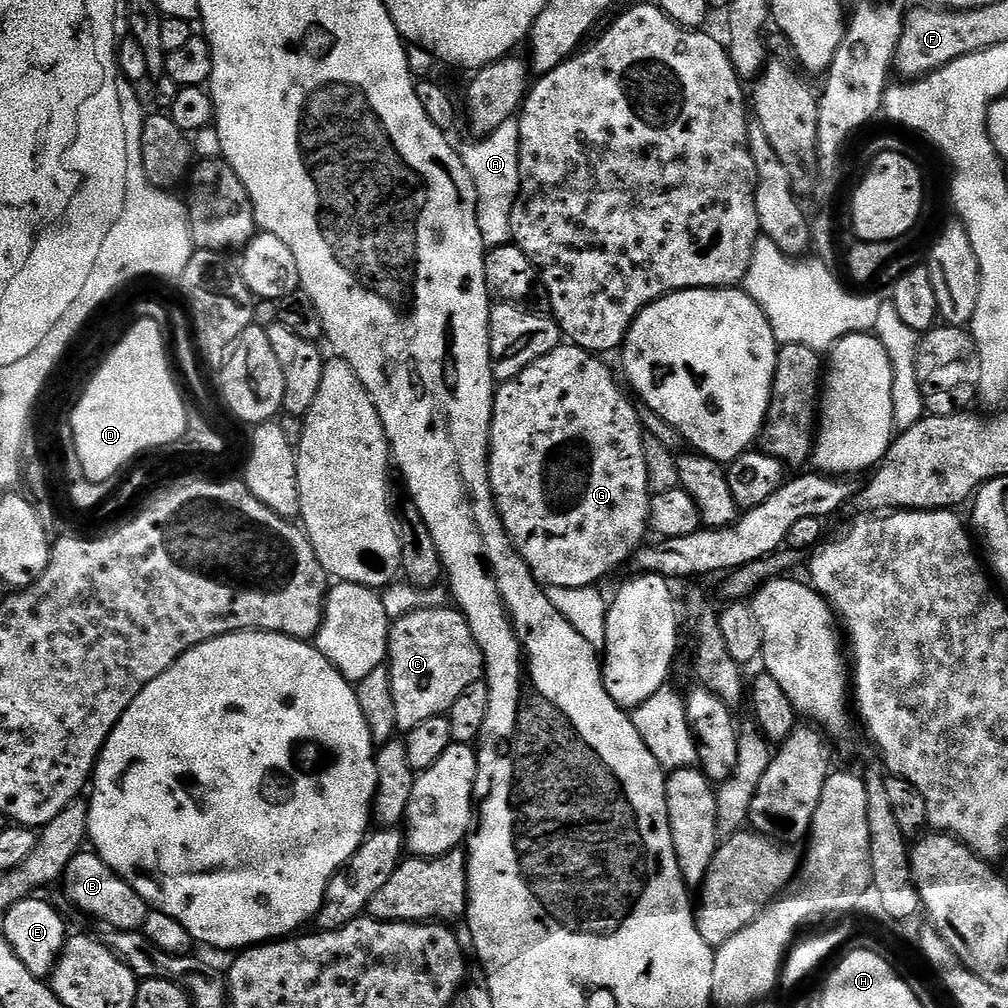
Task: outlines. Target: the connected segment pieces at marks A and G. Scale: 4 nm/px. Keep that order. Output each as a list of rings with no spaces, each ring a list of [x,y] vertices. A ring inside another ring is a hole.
[[[512,119],[498,126],[491,134],[476,138],[459,149],[468,171],[470,192],[476,205],[478,234],[482,234],[485,249],[497,248],[512,238],[512,207],[520,189],[520,122]]]
[[[571,342],[561,343],[560,347],[555,348],[550,354],[546,354],[542,358],[538,358],[538,362],[534,362],[530,366],[526,366],[526,370],[522,370],[522,374],[518,374],[512,380],[505,380],[495,389],[492,397],[492,425],[490,425],[490,434],[488,435],[488,481],[492,487],[492,498],[496,502],[496,511],[500,513],[500,521],[504,524],[504,529],[508,531],[508,537],[512,539],[512,544],[518,550],[518,554],[526,562],[526,566],[532,571],[532,577],[537,580],[541,586],[553,588],[554,586],[578,586],[579,588],[590,588],[599,585],[603,576],[608,576],[615,570],[619,564],[624,564],[635,557],[638,549],[645,543],[644,535],[649,535],[648,527],[648,501],[650,493],[648,491],[648,479],[646,478],[646,454],[644,453],[645,431],[643,425],[640,424],[638,414],[636,413],[636,404],[633,397],[620,389],[620,384],[616,381],[616,376],[603,364],[599,355],[587,352],[584,348],[578,348]]]

